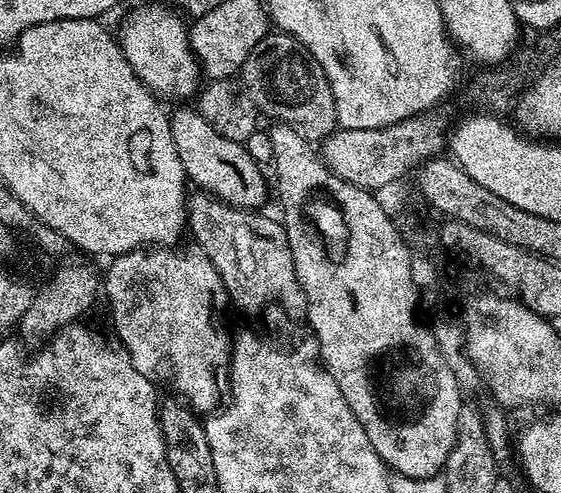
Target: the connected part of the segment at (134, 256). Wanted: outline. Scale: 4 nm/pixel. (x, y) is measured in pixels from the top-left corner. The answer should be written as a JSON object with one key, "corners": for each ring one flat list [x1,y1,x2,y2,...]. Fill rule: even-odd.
{"corners":[[194,242,188,243,188,245,188,248,179,248,180,246,144,246,116,256,108,263,111,265,107,268,107,276,105,272,105,279,102,281,101,288,105,293,105,300,107,296,108,306,111,307,111,320,115,323,116,332,114,335,121,341,121,347,129,354,136,370,148,376,156,385,168,384,175,391,172,393,188,404,196,414,210,414,224,403,225,381,229,376,227,367,231,363,233,336,230,331,227,333,227,328,223,325,223,316,219,313,219,308,228,307,229,297,221,274,217,274,217,266,213,266,213,262,209,262,205,250,201,250,198,244]]}

